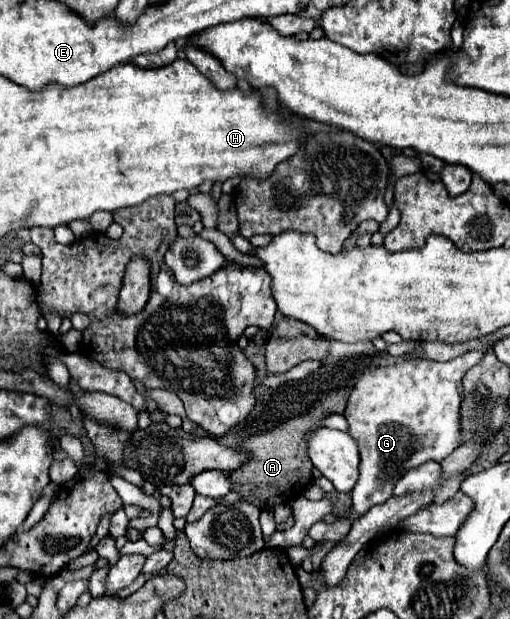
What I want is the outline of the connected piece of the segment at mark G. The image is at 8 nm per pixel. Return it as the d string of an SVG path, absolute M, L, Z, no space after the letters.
M483 350L465 352L449 362L417 358L397 366L369 368L355 378L355 388L345 408L349 434L357 440L361 456L359 480L351 492L353 510L349 520L339 520L335 524L313 524L307 534L315 542L343 538L355 518L393 496L397 480L407 470L429 460L443 462L459 446L459 408L463 398L457 392L457 386L461 384L465 372L479 364L481 358Z

